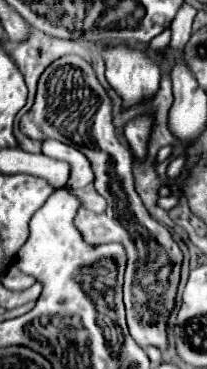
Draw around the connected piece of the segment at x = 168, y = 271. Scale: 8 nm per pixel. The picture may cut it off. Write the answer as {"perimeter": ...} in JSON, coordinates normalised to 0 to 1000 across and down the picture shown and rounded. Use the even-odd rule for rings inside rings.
{"perimeter":[[[333,146],[266,163],[188,211],[179,266],[159,293],[101,320],[101,358],[169,379],[285,379],[401,412],[440,439],[459,472],[459,515],[507,531],[517,569],[498,580],[430,580],[382,569],[362,612],[401,634],[411,656],[575,656],[614,683],[614,732],[594,808],[614,835],[623,900],[662,932],[700,938],[807,938],[797,873],[836,835],[865,732],[884,688],[836,656],[826,634],[720,585],[671,526],[643,509],[643,417],[556,363],[536,331],[536,266],[469,222],[440,173],[401,157]]]}

